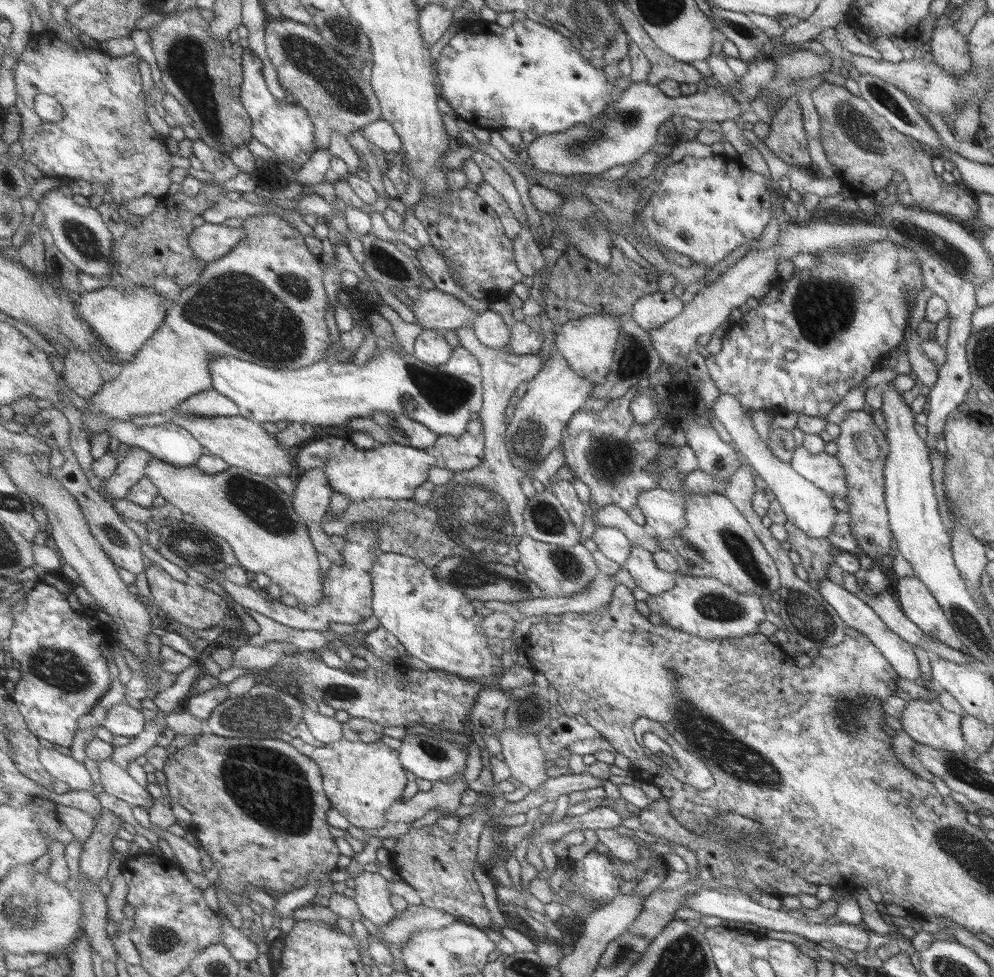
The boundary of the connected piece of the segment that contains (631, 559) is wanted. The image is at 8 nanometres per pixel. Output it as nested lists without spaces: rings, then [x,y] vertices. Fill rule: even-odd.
[[[630,545],[629,556],[622,567],[627,570],[637,588],[652,596],[669,590],[675,582],[673,573],[657,568],[652,552],[637,545]]]

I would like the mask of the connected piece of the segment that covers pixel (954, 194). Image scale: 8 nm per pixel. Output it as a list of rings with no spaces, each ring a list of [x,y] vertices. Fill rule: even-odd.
[[[821,82],[811,92],[815,110],[820,118],[818,139],[834,176],[856,195],[871,196],[889,184],[895,172],[901,174],[907,191],[913,198],[913,207],[948,217],[962,225],[971,224],[977,215],[975,194],[954,183],[945,183],[931,169],[931,157],[924,151],[914,150],[907,137],[891,128],[877,116],[861,98],[849,93],[845,87]]]

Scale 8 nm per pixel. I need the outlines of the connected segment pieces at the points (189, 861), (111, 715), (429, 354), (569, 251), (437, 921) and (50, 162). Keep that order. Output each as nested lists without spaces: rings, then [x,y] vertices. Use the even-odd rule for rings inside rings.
[[[150,824],[149,830],[154,832],[159,839],[165,840],[175,854],[175,858],[179,861],[181,868],[191,870],[197,874],[205,874],[205,868],[201,864],[201,854],[199,854],[199,846],[191,837],[179,838],[175,834],[171,834],[167,829],[159,829],[157,825]]]
[[[122,701],[107,710],[102,726],[113,736],[135,739],[146,728],[149,720],[137,708]]]
[[[428,328],[423,329],[414,344],[415,358],[433,366],[446,364],[451,359],[454,350],[453,346],[445,340],[442,332]]]
[[[609,246],[609,256],[611,261],[607,267],[599,267],[591,259],[581,255],[575,247],[566,248],[565,253],[557,258],[542,293],[546,303],[545,310],[553,324],[561,326],[570,320],[593,314],[627,315],[637,299],[658,291],[657,277],[629,260],[618,248]]]
[[[408,905],[404,911],[384,927],[379,929],[379,936],[399,948],[404,948],[404,944],[409,942],[414,934],[422,930],[439,930],[446,926],[451,926],[459,919],[448,912],[429,908],[420,905]]]
[[[33,33],[20,56],[20,61],[11,69],[16,83],[14,106],[23,126],[16,149],[26,153],[29,162],[47,177],[58,180],[68,177],[71,185],[78,180],[90,184],[101,183],[105,190],[112,194],[113,202],[119,206],[119,212],[125,222],[139,226],[141,222],[127,211],[125,203],[139,196],[153,196],[157,200],[165,196],[171,186],[169,172],[173,164],[165,137],[149,124],[145,114],[147,94],[143,93],[143,80],[139,72],[137,55],[111,57],[107,53],[103,54],[103,49],[79,52],[62,40],[47,40],[41,38],[41,34],[37,40],[35,37],[36,33]],[[38,94],[54,96],[64,106],[64,117],[59,122],[43,121],[35,112],[34,99]]]

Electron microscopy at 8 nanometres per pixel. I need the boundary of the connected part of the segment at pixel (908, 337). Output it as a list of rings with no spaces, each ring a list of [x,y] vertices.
[[[906,324],[906,328],[904,328],[901,344],[903,344],[903,342],[906,344],[905,355],[907,356],[911,372],[917,376],[917,380],[919,380],[923,386],[931,388],[937,380],[938,368],[933,366],[923,355],[921,351],[922,341],[916,333],[911,333],[911,331],[909,331],[908,324]]]

